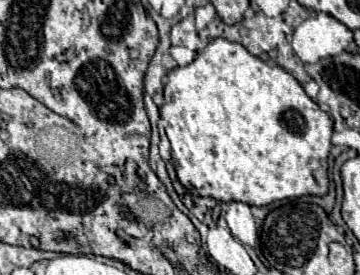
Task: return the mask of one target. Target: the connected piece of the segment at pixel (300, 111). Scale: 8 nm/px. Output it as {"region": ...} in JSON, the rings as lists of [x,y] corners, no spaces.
{"region":[[[214,39],[210,41],[198,57],[186,65],[186,67],[174,67],[168,73],[168,81],[164,85],[164,107],[160,109],[160,119],[164,123],[164,131],[172,143],[172,157],[176,165],[176,173],[180,183],[190,189],[194,195],[202,197],[212,197],[220,203],[230,203],[230,201],[242,201],[248,205],[268,205],[272,201],[280,199],[290,199],[290,197],[302,197],[302,195],[326,195],[328,191],[328,153],[332,149],[332,119],[326,111],[322,111],[302,89],[302,85],[282,67],[278,65],[268,65],[266,61],[250,55],[240,43],[232,43],[228,39]]]}

